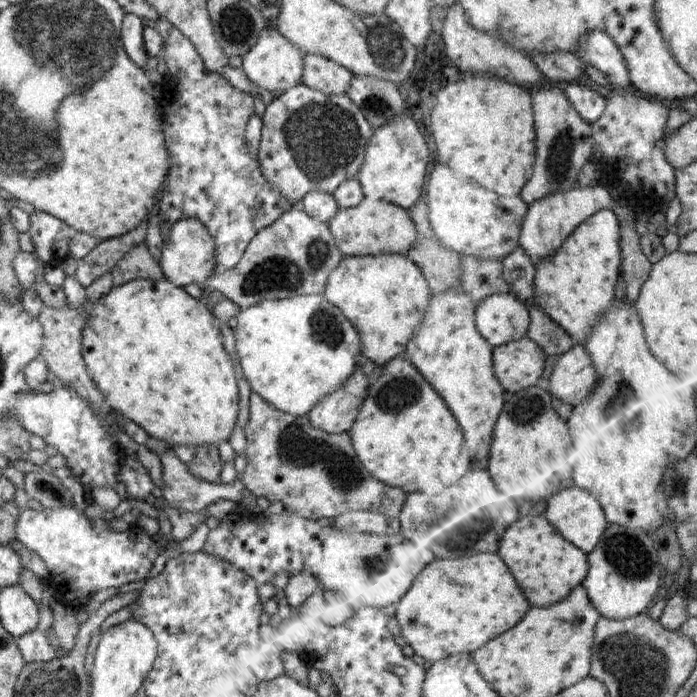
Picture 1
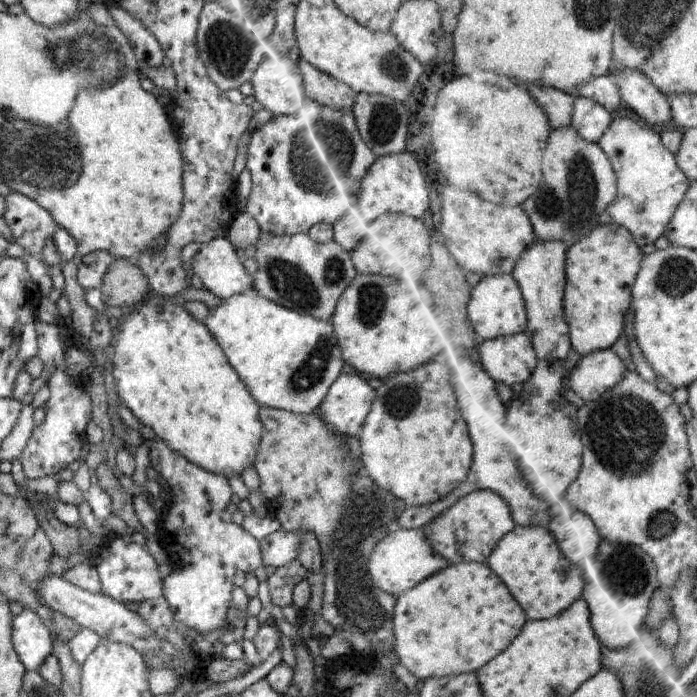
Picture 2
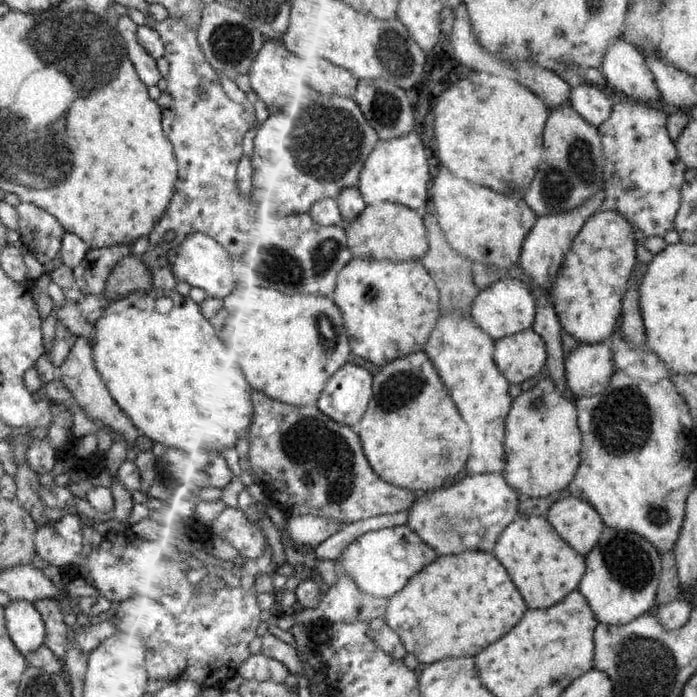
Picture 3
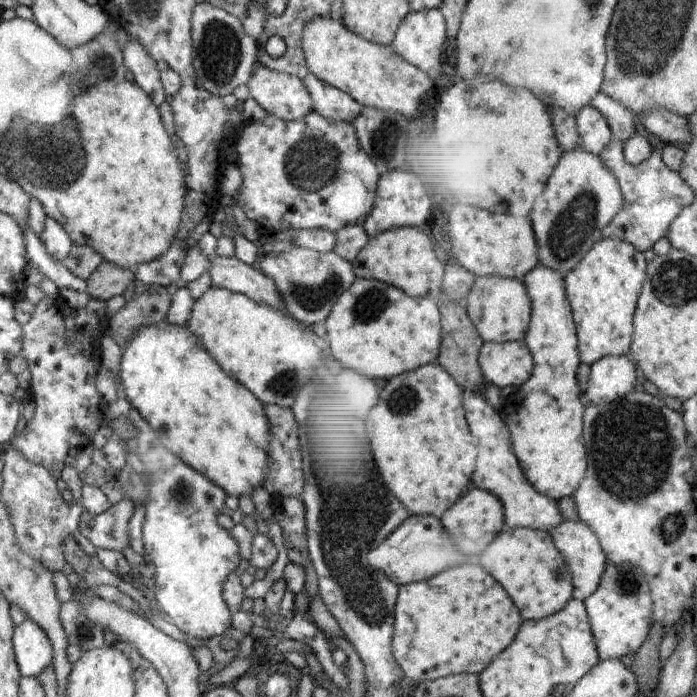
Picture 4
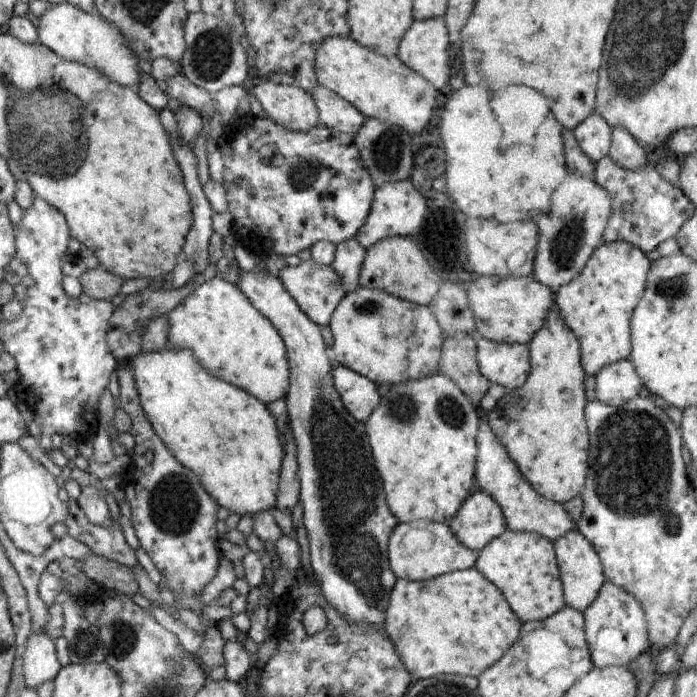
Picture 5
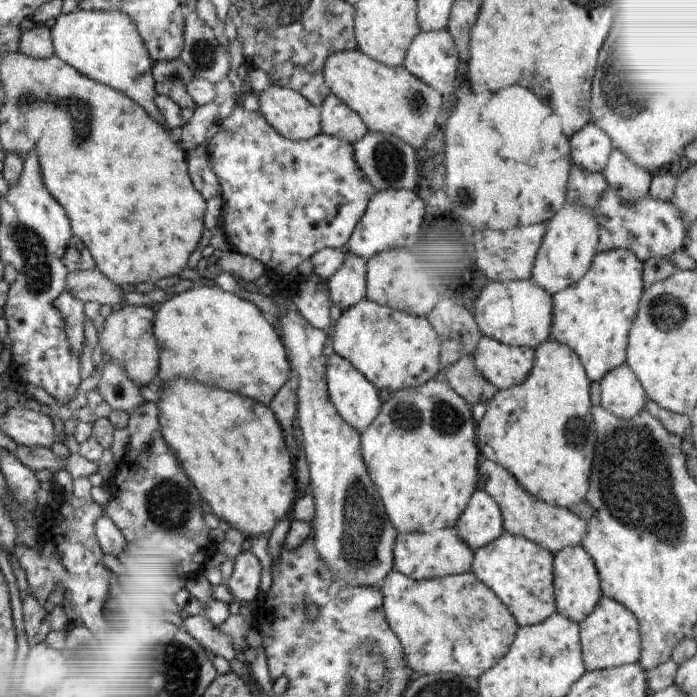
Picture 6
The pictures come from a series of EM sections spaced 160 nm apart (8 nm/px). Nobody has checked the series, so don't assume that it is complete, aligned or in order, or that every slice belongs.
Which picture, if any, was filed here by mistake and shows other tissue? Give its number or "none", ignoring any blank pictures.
none

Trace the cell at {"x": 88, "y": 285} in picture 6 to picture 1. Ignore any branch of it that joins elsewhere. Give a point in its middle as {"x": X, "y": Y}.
{"x": 138, "y": 263}

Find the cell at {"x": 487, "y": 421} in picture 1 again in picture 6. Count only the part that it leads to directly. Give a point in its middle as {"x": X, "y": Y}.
{"x": 554, "y": 529}

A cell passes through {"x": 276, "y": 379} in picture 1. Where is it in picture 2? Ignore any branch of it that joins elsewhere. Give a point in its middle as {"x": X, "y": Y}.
{"x": 287, "y": 360}

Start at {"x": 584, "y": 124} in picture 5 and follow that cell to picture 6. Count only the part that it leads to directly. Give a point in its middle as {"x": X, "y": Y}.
{"x": 591, "y": 148}

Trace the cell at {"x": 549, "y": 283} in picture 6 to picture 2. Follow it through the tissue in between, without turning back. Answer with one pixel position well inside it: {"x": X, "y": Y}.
{"x": 577, "y": 182}

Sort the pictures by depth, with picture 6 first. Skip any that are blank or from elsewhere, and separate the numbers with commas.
6, 5, 4, 2, 3, 1

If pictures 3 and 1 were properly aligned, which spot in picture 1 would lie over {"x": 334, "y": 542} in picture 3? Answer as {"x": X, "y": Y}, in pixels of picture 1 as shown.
{"x": 329, "y": 549}

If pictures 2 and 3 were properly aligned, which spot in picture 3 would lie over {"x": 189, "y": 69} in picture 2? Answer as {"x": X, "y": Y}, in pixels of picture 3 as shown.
{"x": 185, "y": 71}

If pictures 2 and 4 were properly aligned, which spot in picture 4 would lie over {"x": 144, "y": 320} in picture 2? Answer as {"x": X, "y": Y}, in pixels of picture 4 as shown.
{"x": 142, "y": 317}

